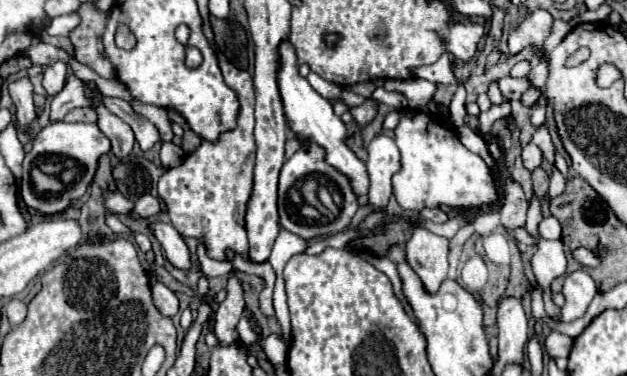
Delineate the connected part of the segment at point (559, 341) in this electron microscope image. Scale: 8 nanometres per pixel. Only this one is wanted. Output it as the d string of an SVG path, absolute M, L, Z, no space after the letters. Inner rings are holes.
M550 333L544 339L544 347L548 351L550 357L568 357L570 349L572 349L572 337L562 335L562 333Z

